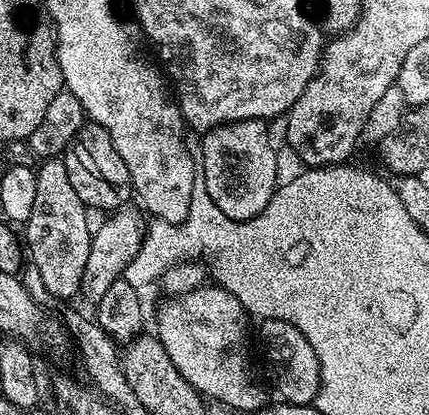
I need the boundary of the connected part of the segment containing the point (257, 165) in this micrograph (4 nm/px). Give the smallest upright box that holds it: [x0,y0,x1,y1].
[201,121,280,222]

